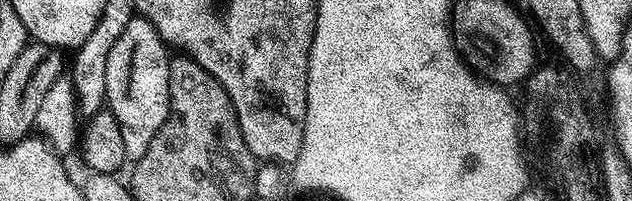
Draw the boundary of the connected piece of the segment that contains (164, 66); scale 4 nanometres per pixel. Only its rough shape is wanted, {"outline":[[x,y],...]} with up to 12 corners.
{"outline":[[130,16],[107,58],[108,112],[136,163],[169,118],[170,50]]}

